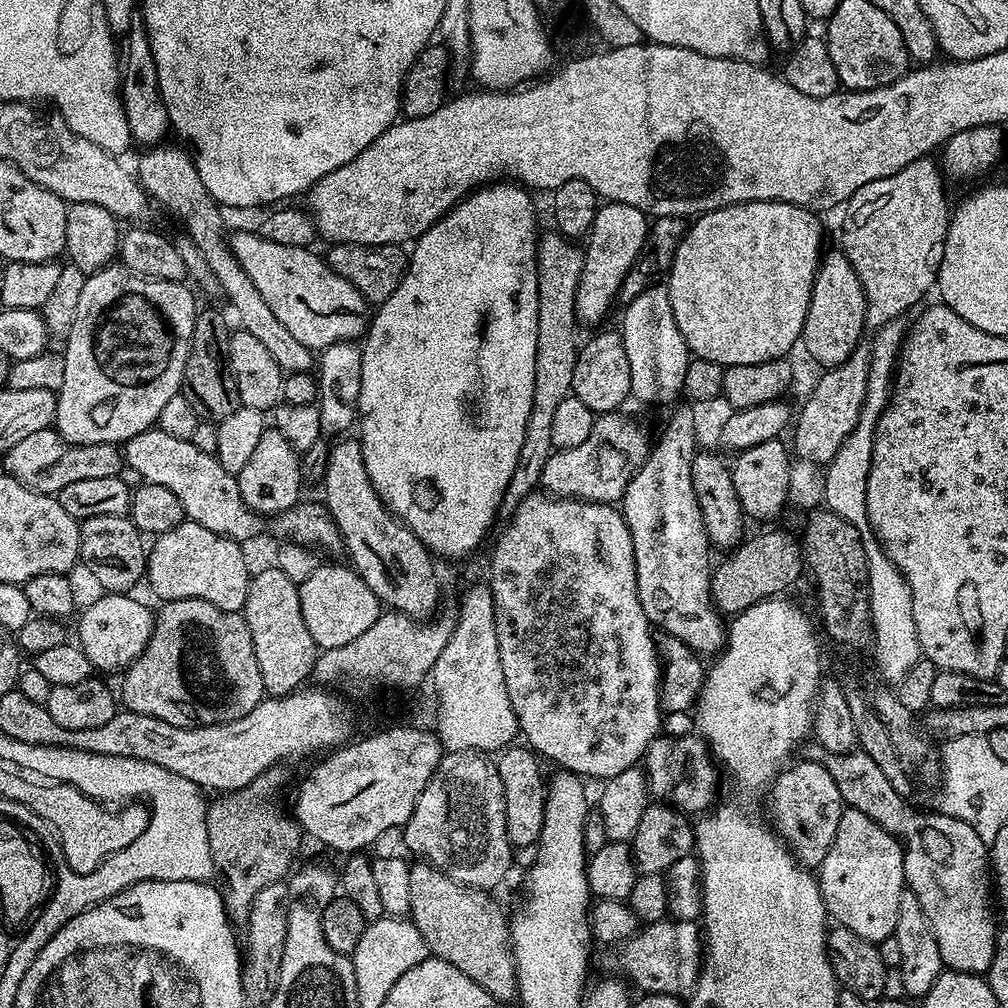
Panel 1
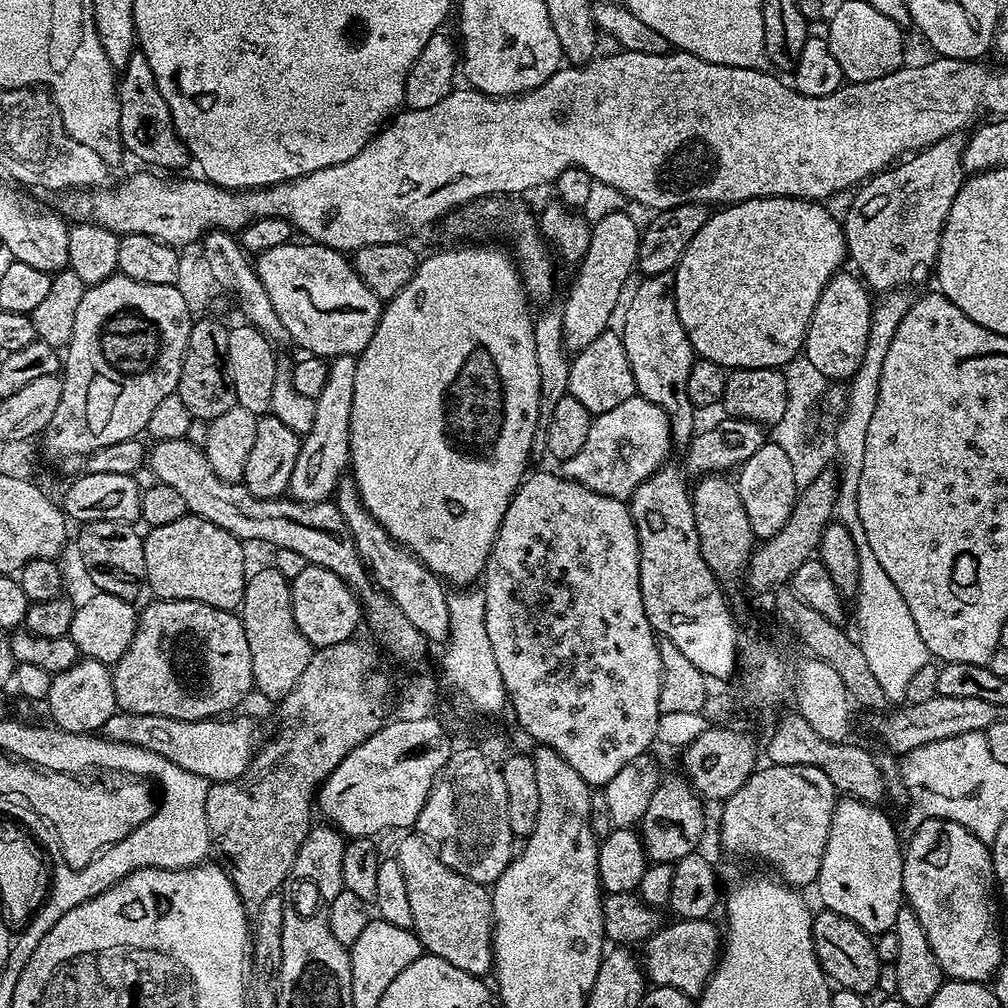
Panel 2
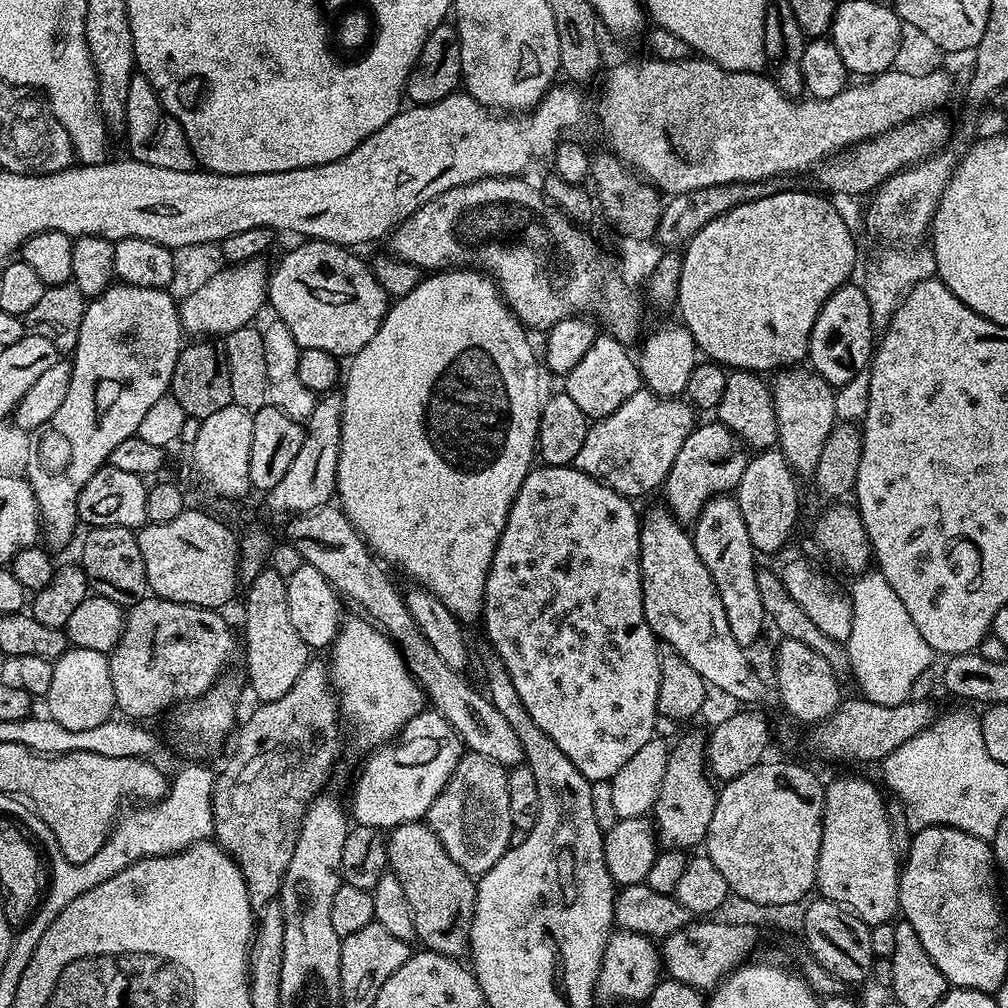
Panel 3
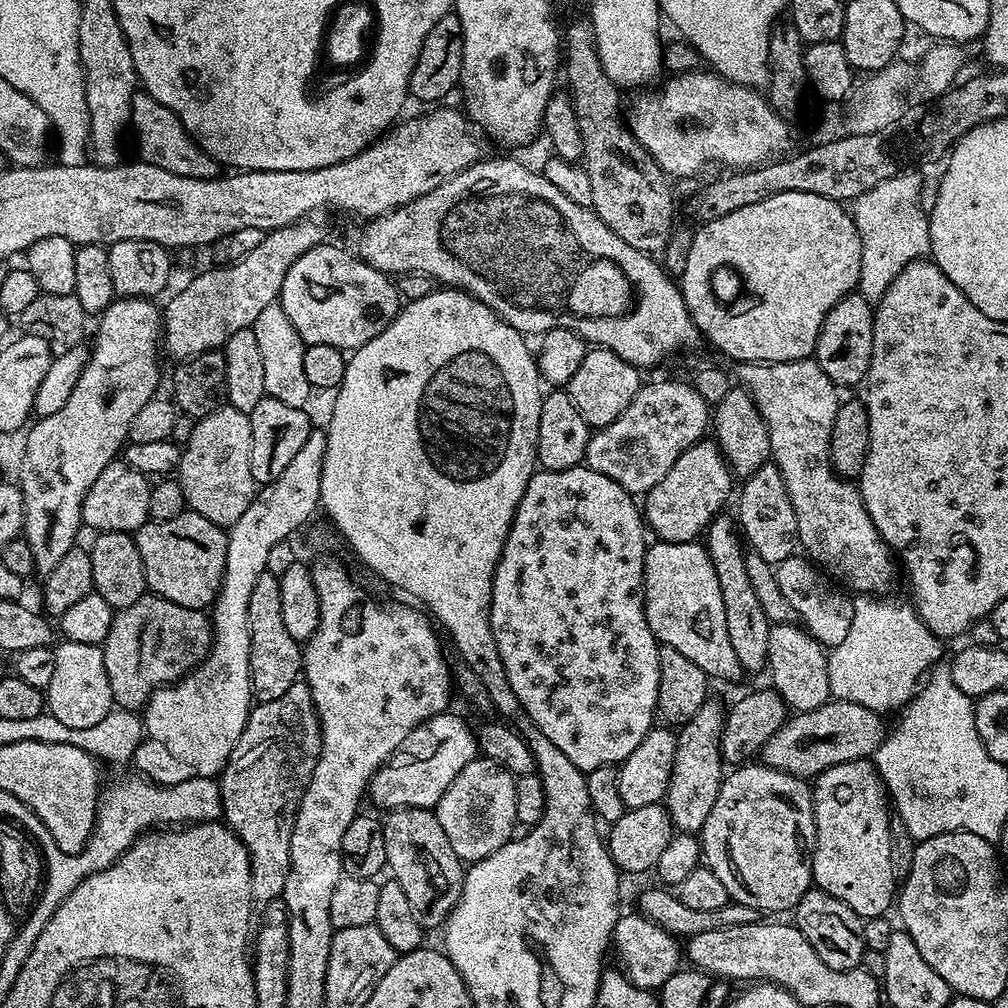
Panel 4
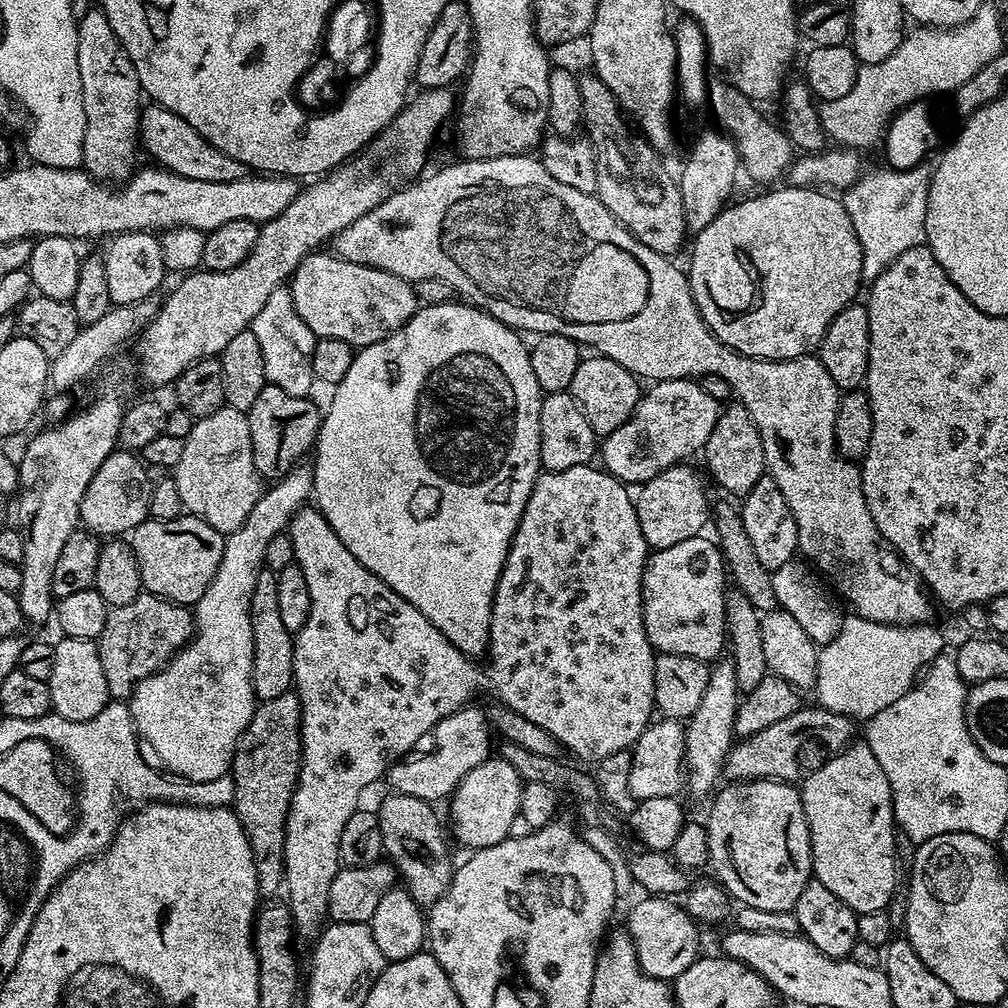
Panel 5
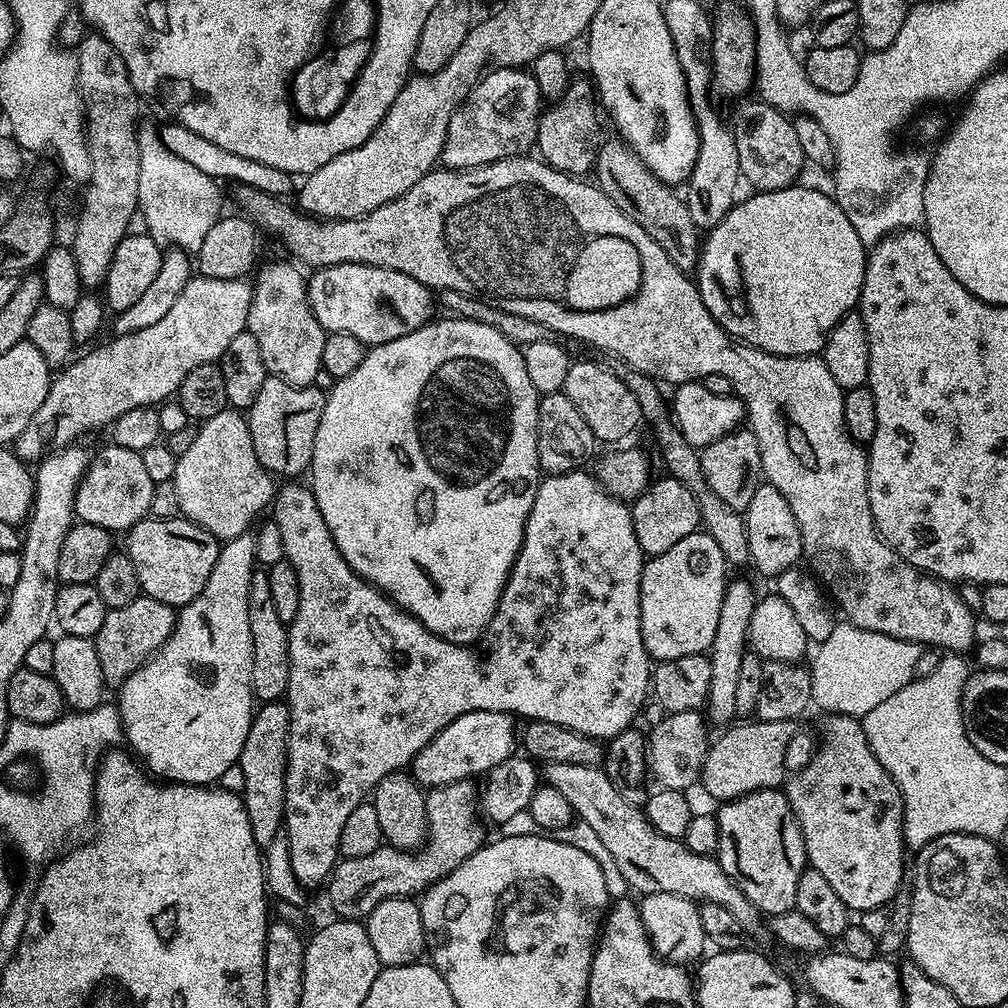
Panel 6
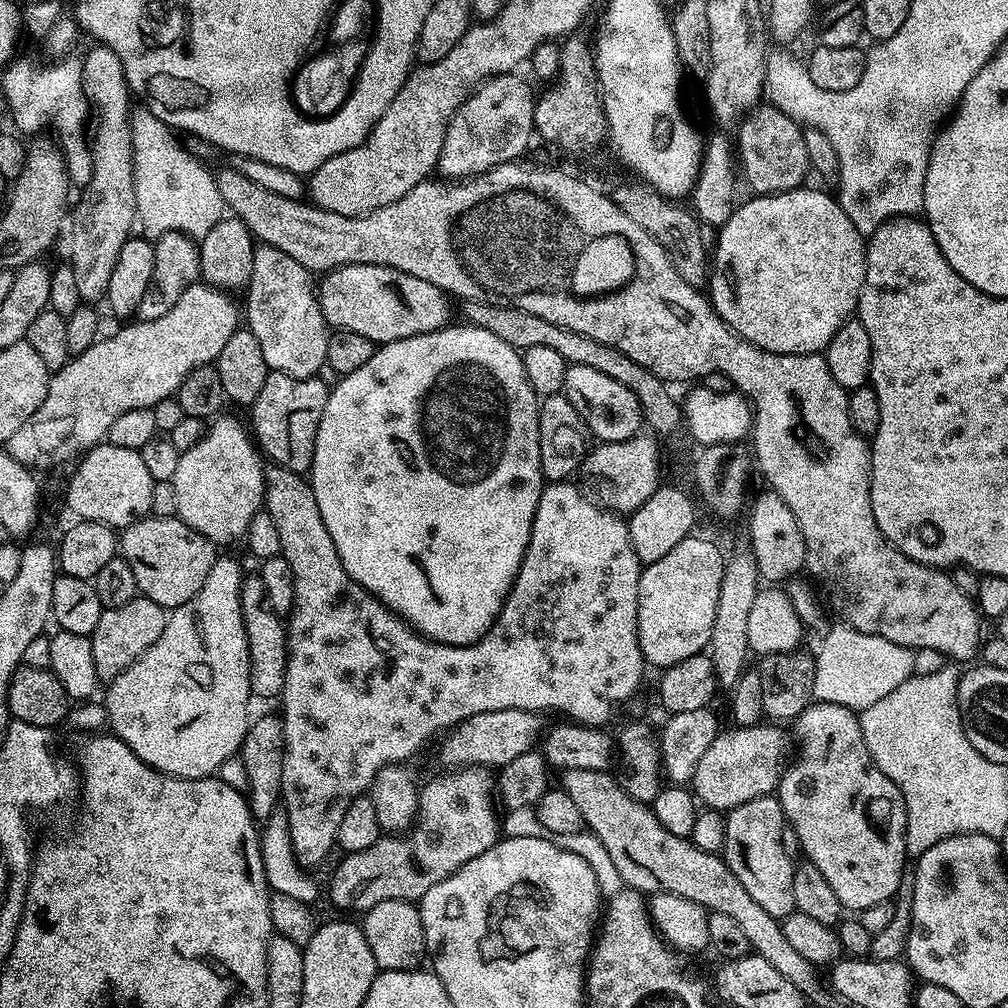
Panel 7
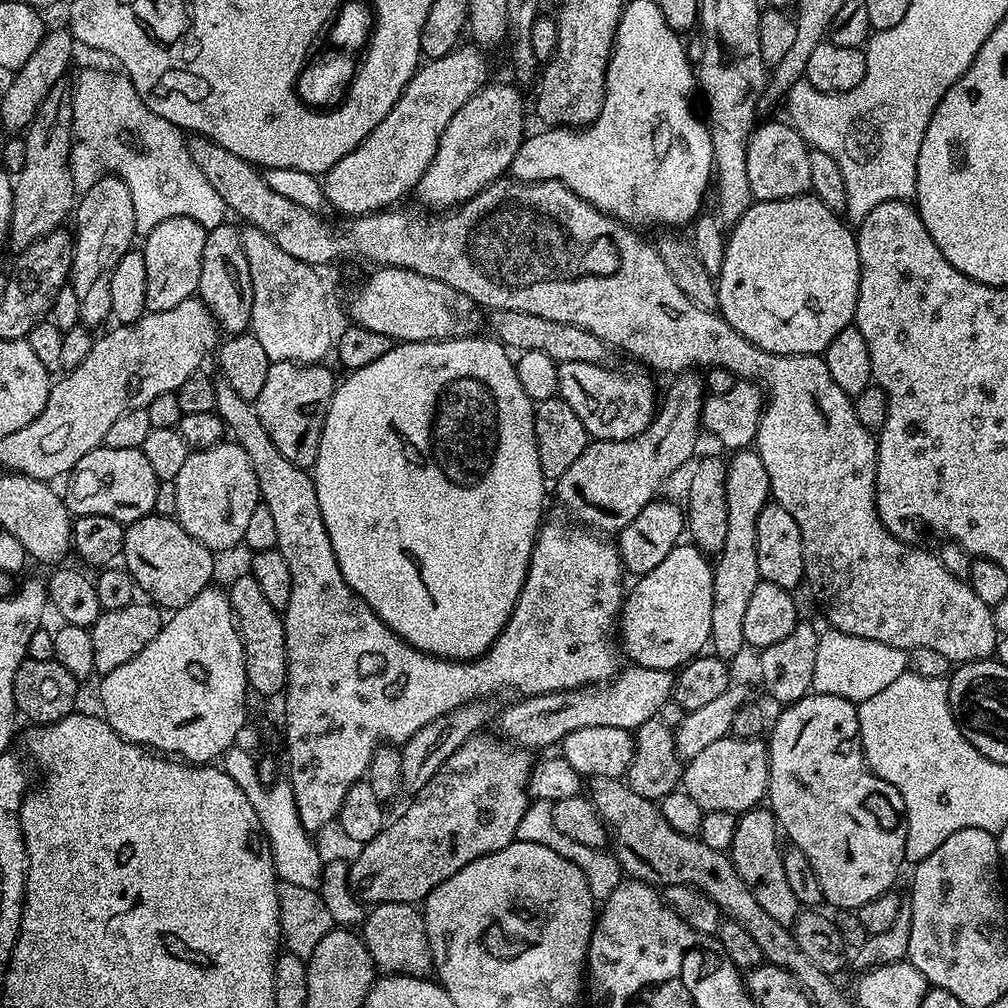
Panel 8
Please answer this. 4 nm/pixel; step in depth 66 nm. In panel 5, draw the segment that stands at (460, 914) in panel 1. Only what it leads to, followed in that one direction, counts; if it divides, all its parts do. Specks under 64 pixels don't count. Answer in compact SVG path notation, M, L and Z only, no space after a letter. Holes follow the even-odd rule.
M401 792L388 794L388 797L381 802L380 808L378 807L382 842L387 859L394 865L403 887L407 888L410 895L421 906L431 906L434 902L438 902L438 898L442 898L442 894L450 886L454 871L452 856L448 853L448 842L444 838L444 832L446 836L445 825L444 828L440 825L440 816L432 808L435 807L429 801Z

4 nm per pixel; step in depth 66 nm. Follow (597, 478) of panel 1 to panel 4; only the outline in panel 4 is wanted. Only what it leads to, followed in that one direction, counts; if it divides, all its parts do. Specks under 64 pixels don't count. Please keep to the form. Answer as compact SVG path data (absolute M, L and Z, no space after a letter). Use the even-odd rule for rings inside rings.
M680 380L644 382L634 402L630 402L610 426L595 429L589 435L584 459L587 467L606 474L628 492L646 494L666 478L666 470L674 466L686 449L705 439L709 428L710 405L698 398L691 383L684 381L683 384Z

